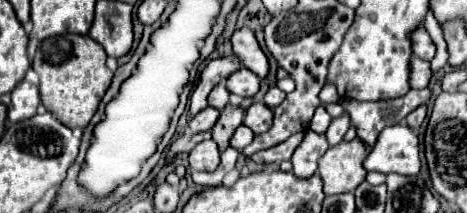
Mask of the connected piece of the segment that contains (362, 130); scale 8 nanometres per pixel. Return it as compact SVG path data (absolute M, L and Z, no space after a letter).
M411 90L399 100L379 100L379 102L357 102L357 100L339 100L339 104L349 114L351 122L357 128L357 136L373 146L379 132L391 124L401 124L409 112L419 104L429 102L431 90Z

